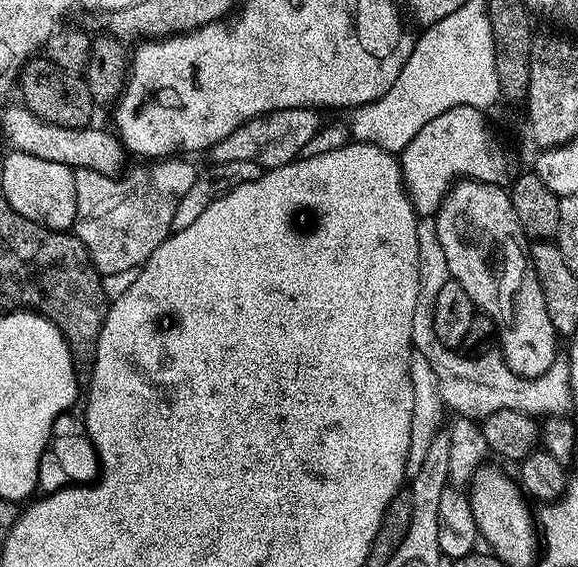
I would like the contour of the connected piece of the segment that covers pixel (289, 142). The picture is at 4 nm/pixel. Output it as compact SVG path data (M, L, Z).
M292 108L291 110L274 110L271 114L261 114L259 118L248 120L236 128L236 132L228 132L224 140L220 140L208 151L211 163L232 164L232 160L252 160L266 170L275 170L277 166L287 166L301 155L302 149L318 130L324 126L318 119L319 111L314 108Z

